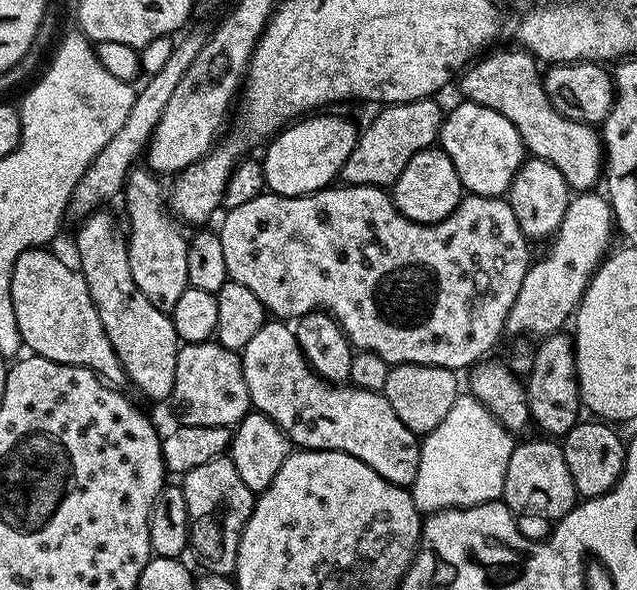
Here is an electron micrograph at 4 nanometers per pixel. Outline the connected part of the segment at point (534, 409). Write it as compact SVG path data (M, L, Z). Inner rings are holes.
M561 331L536 345L534 371L526 378L529 418L552 439L563 439L582 417L580 388L576 378L576 346L571 336Z

